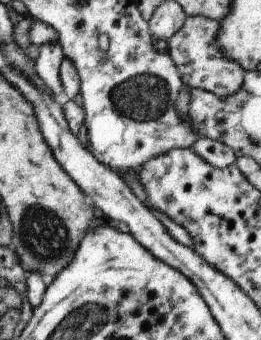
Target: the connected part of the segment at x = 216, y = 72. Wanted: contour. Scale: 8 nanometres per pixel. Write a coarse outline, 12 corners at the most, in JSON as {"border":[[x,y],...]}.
{"border":[[187,16],[166,52],[183,84],[225,97],[245,72],[216,42],[220,23]]}

